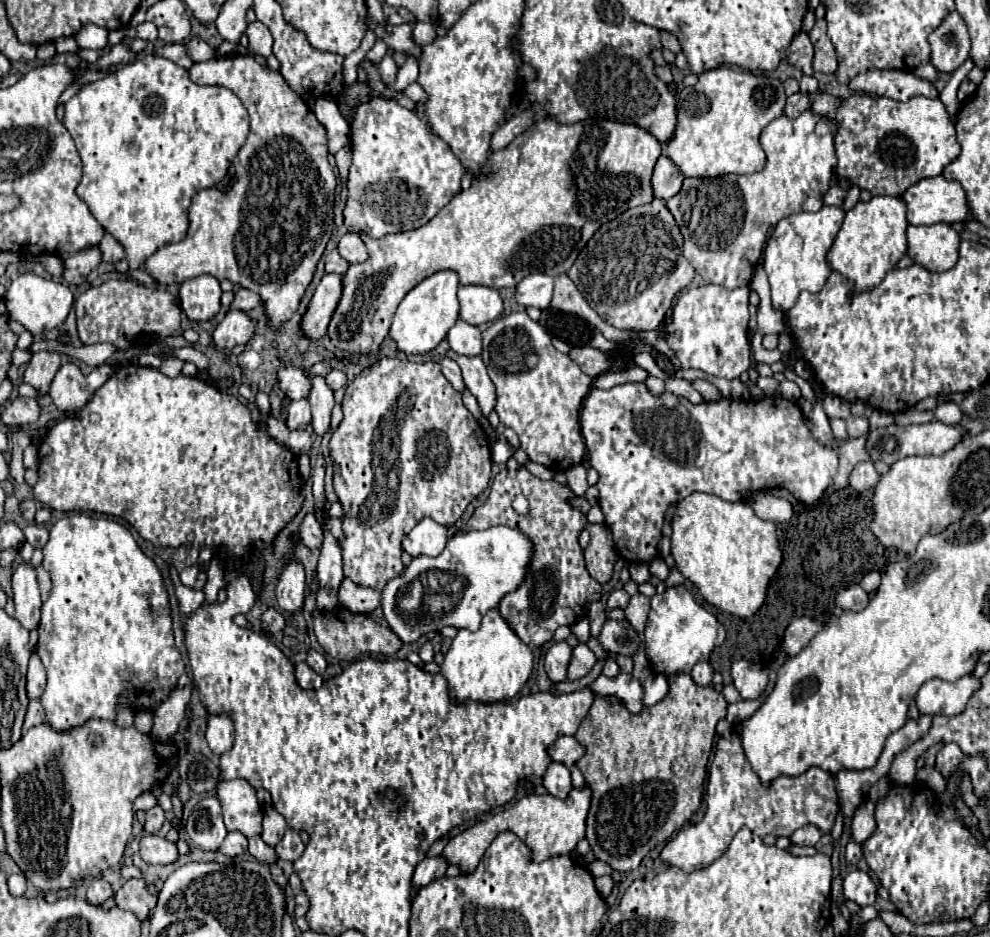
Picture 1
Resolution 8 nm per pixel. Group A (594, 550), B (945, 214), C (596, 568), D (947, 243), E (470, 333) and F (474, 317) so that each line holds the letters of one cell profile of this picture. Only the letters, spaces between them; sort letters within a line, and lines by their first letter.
A C
B
D
E
F

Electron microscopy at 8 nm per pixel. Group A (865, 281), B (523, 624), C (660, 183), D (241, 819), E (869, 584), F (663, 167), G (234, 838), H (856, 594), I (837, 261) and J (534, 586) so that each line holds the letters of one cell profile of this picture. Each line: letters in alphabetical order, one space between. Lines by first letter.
A I
B J
C F
D
E
G
H

